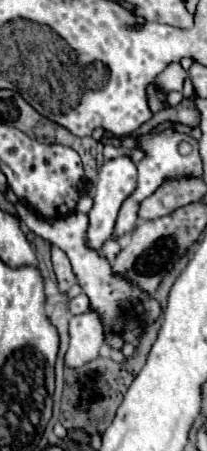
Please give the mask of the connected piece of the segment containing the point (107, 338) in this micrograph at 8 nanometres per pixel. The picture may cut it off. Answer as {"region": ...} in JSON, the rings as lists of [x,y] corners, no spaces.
{"region":[[[24,203],[16,205],[16,211],[30,231],[50,241],[52,245],[58,245],[68,255],[74,275],[78,279],[78,285],[88,295],[90,307],[100,315],[100,321],[104,327],[104,345],[116,351],[122,351],[124,343],[138,341],[142,337],[142,331],[146,331],[162,315],[162,303],[156,297],[142,291],[132,279],[124,277],[122,273],[116,273],[112,269],[112,263],[104,255],[100,255],[100,249],[88,247],[88,237],[86,237],[88,215],[74,211],[74,215],[66,215],[66,219],[46,221],[42,217],[36,217]]]}

